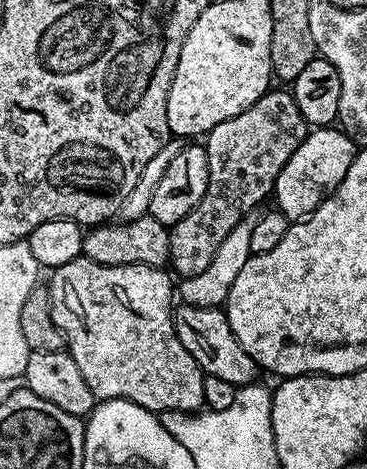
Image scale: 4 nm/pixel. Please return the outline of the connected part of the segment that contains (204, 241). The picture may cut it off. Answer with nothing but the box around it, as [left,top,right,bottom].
[169,88,311,276]

